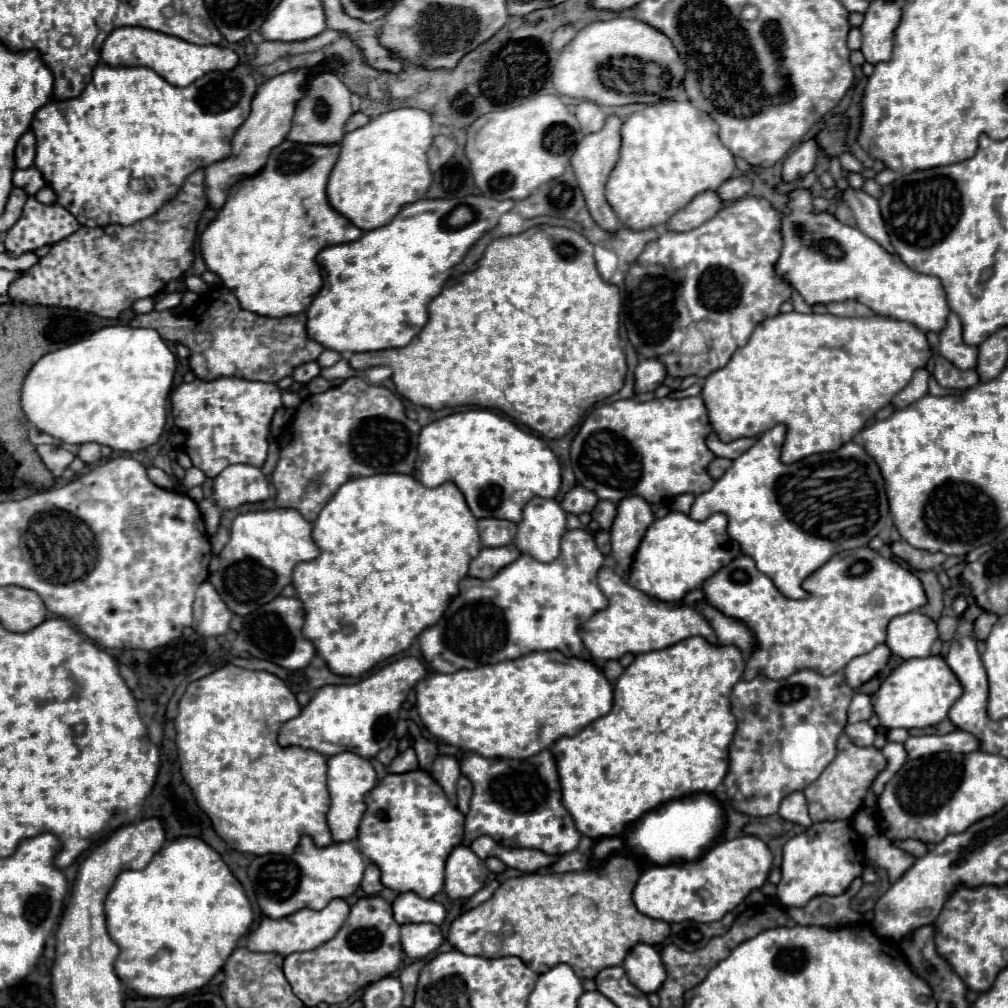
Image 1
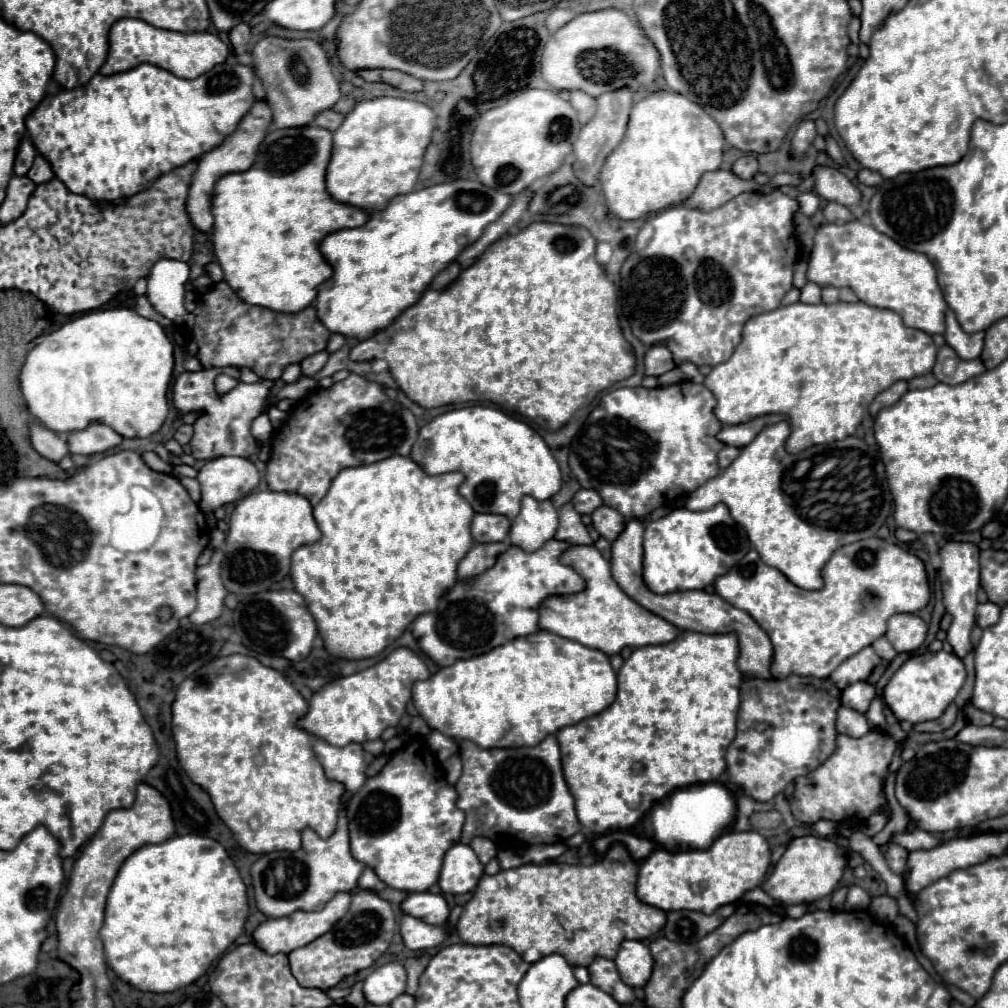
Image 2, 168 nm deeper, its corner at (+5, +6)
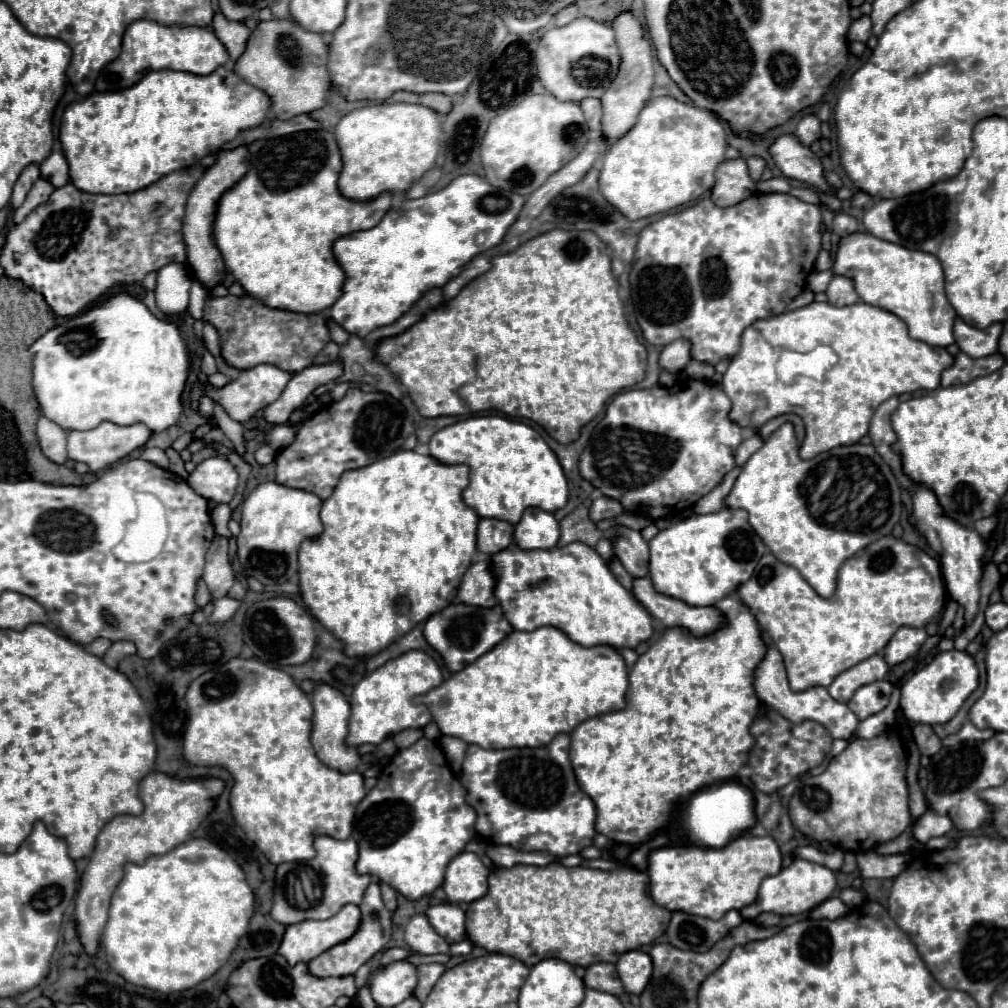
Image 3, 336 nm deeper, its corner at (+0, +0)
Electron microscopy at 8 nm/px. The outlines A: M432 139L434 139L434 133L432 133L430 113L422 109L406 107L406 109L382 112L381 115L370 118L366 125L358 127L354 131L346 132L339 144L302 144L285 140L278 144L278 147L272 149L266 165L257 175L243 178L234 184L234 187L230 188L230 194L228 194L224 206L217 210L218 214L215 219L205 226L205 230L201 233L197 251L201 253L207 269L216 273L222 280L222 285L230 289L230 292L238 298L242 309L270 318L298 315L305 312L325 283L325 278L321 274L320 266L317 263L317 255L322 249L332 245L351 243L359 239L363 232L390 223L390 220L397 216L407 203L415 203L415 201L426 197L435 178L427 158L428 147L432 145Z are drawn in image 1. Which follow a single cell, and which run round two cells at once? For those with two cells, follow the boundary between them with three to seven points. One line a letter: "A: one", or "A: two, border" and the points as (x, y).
A: two, border (339, 143), (338, 156), (326, 179), (327, 200), (336, 210), (349, 218), (363, 231)

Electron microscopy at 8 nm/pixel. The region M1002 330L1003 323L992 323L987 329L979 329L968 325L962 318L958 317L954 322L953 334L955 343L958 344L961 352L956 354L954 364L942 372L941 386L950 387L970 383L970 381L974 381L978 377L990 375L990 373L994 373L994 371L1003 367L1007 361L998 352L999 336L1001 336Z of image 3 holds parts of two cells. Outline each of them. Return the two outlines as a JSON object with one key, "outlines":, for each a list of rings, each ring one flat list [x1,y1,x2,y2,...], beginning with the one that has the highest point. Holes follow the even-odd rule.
{"outlines":[[[957,318,953,326,955,343,961,352,978,359,998,352,999,336,1003,330,1003,323,992,323,987,329,979,329]],[[960,352,956,354,954,364,942,372,941,386,950,387,970,383,978,377,994,373,1006,363,1006,359,999,352,978,359,970,358,970,355]]]}

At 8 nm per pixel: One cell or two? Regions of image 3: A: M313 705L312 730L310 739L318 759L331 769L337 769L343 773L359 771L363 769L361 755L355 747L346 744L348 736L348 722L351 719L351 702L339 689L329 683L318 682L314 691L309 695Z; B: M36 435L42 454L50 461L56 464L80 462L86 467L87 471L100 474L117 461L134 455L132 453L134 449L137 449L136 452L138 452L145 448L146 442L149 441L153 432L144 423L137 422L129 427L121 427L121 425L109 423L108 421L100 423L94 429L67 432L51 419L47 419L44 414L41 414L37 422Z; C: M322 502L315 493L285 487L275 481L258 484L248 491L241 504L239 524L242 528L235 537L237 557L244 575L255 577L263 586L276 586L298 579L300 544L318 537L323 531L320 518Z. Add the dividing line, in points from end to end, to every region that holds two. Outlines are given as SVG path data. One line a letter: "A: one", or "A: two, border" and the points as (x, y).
A: one
B: two, border (67, 432), (66, 459), (68, 461)
C: one

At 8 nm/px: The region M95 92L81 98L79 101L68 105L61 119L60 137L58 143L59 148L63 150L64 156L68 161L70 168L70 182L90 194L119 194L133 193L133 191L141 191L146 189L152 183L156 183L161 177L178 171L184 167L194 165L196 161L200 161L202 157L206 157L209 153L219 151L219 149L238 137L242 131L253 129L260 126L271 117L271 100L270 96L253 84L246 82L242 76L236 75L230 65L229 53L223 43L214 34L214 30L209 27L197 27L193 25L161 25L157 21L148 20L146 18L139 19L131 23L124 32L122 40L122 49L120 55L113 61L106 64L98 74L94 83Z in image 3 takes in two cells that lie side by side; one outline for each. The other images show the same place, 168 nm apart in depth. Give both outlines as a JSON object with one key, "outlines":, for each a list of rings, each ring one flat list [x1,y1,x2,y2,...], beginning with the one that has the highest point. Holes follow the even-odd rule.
{"outlines":[[[146,18,131,23,124,32,120,55,106,64,94,83,95,92,123,91,139,83,150,71,172,69,210,75,216,68,230,63,229,53,209,27,161,25]],[[230,63,210,75,160,69,150,71,136,85,123,91,93,92,68,105,61,119,59,148,70,168,70,182,90,194,133,193,146,189,161,177,194,165,202,157,238,137,242,131,260,126,271,117,270,96,236,75]]]}

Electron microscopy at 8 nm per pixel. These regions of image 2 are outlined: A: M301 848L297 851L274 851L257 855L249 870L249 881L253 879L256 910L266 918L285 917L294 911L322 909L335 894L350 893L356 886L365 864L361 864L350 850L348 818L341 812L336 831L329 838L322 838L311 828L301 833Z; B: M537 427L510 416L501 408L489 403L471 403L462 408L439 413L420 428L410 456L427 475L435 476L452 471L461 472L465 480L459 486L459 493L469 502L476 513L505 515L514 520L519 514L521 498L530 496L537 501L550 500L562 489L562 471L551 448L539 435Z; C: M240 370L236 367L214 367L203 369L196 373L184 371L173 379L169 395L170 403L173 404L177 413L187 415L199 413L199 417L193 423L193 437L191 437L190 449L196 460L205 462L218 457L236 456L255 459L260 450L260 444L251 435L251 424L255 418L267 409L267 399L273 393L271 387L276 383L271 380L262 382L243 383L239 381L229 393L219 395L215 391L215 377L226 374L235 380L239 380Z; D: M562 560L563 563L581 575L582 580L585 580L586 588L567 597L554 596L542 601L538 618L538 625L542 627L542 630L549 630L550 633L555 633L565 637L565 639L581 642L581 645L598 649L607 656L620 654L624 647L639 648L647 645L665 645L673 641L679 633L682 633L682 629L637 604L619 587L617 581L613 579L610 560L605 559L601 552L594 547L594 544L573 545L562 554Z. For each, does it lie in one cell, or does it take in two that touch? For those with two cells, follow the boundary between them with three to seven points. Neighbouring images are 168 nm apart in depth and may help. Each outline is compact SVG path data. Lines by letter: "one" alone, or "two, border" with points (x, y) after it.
A: one
B: one
C: one
D: one

